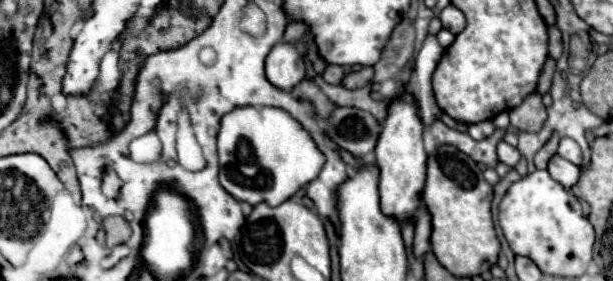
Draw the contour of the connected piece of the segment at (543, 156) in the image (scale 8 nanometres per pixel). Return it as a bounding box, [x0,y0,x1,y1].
[534,132,560,168]

